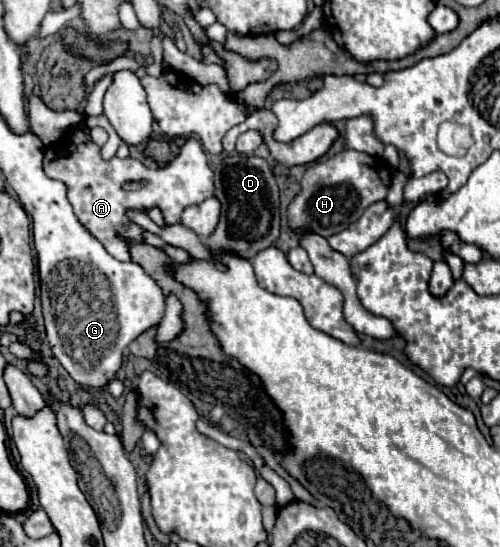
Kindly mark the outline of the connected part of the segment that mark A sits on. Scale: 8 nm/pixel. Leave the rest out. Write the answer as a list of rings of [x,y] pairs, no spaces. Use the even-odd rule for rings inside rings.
[[[81,126],[77,128],[77,132],[67,134],[67,138],[63,136],[57,144],[45,148],[43,168],[49,178],[61,180],[67,186],[67,198],[79,222],[105,246],[105,250],[111,256],[123,262],[129,260],[129,246],[125,240],[117,238],[117,234],[123,234],[129,240],[141,240],[143,234],[143,230],[137,224],[127,220],[125,216],[127,208],[145,210],[151,206],[159,206],[167,224],[179,224],[185,206],[199,204],[201,200],[213,196],[213,172],[207,166],[205,150],[193,136],[187,138],[187,142],[181,146],[179,156],[173,158],[165,168],[147,170],[135,158],[103,160],[99,154],[99,146],[93,144],[89,138],[89,128]],[[141,178],[147,180],[147,186],[143,186],[141,190],[121,188],[125,180]]]

